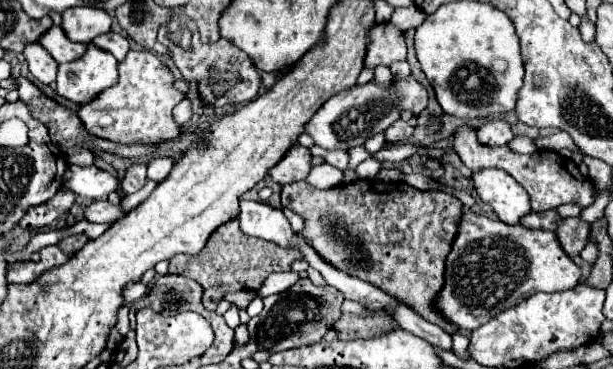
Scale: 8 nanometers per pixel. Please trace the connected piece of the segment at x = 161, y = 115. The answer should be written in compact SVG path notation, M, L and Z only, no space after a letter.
M131 50L127 60L119 64L117 86L79 108L79 118L89 134L119 144L161 144L173 140L181 130L171 112L185 98L185 94L175 88L175 82L175 74L157 54L149 50Z

